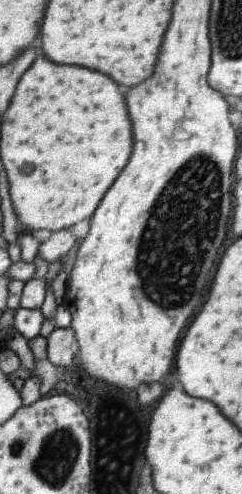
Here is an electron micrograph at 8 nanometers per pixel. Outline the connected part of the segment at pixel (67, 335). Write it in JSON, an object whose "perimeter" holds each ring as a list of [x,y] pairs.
{"perimeter":[[[71,326],[56,328],[47,337],[47,354],[53,365],[72,367],[78,353],[76,336]]]}

